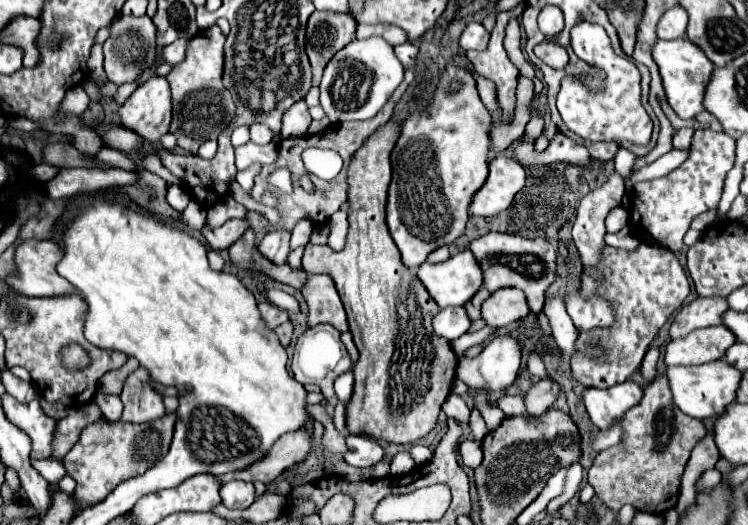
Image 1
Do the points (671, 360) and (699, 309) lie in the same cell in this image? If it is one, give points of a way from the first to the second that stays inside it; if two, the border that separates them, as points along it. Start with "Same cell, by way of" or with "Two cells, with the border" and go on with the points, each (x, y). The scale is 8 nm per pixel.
Two cells, with the border (670, 339), (683, 338), (684, 336), (687, 336), (688, 334), (691, 334), (693, 331), (699, 330), (700, 328), (709, 328), (723, 325)

